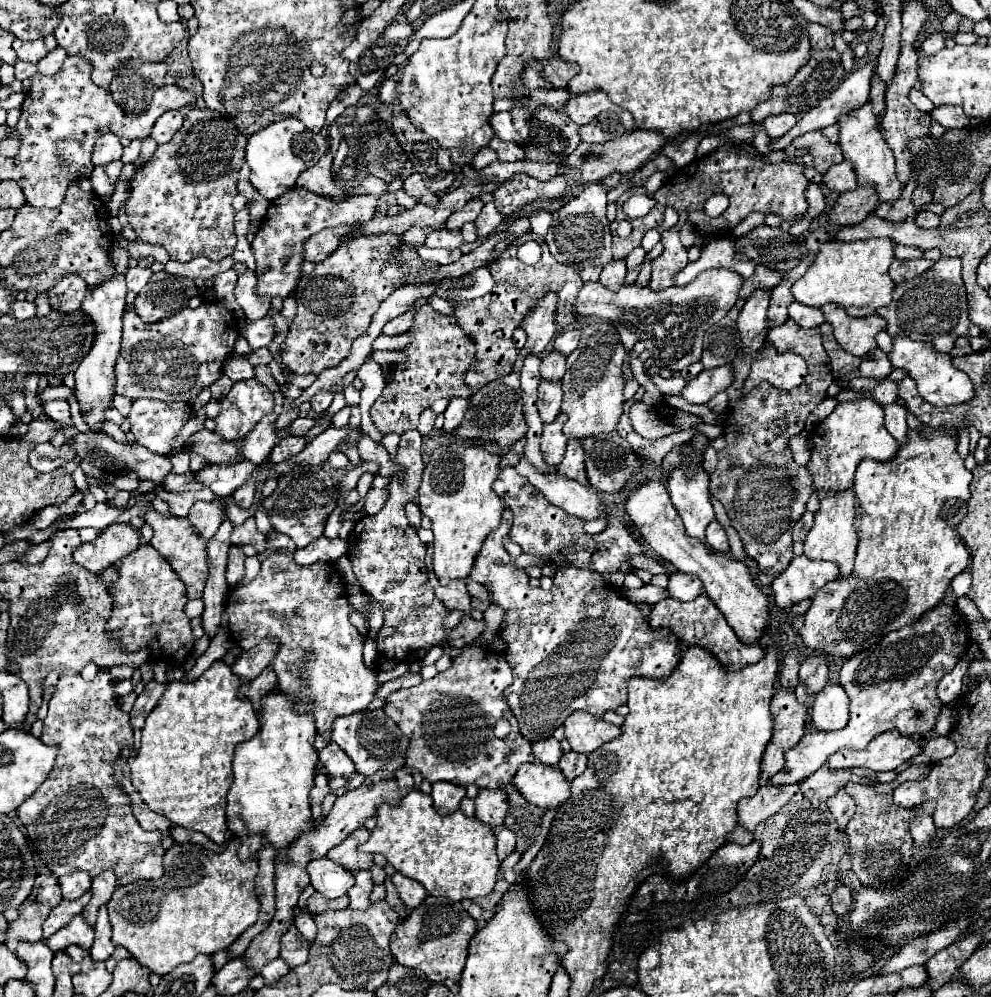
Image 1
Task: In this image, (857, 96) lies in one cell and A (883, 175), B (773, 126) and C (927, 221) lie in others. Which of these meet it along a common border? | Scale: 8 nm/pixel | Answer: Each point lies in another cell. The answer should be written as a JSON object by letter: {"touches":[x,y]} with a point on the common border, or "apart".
{"A":{"touches":[851,110]},"B":{"touches":[785,132]},"C":"apart"}

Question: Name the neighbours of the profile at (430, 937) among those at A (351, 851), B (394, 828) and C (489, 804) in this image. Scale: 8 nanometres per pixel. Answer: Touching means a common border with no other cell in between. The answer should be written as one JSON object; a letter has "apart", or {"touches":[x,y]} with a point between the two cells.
{"A":"apart","B":{"touches":[445,897]},"C":"apart"}

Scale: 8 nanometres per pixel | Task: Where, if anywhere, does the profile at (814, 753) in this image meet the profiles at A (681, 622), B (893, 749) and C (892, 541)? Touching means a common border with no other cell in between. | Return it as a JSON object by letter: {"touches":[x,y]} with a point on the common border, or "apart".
{"A":"apart","B":{"touches":[869,742]},"C":{"touches":[890,631]}}

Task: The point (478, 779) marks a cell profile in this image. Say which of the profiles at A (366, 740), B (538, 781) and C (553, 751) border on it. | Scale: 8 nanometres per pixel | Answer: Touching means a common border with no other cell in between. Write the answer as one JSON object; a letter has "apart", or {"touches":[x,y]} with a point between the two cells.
{"A":{"touches":[405,735]},"B":{"touches":[519,767]},"C":{"touches":[532,752]}}

